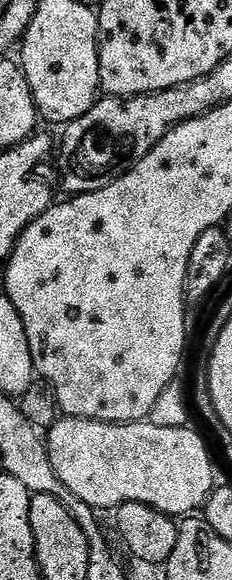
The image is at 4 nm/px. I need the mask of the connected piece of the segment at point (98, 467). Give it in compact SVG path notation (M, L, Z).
M65 415L47 431L49 454L53 456L59 481L94 509L116 509L123 503L149 503L165 515L185 517L196 509L204 508L213 491L213 459L209 447L192 426L164 427L151 421L139 423L109 423L103 419L85 419Z

